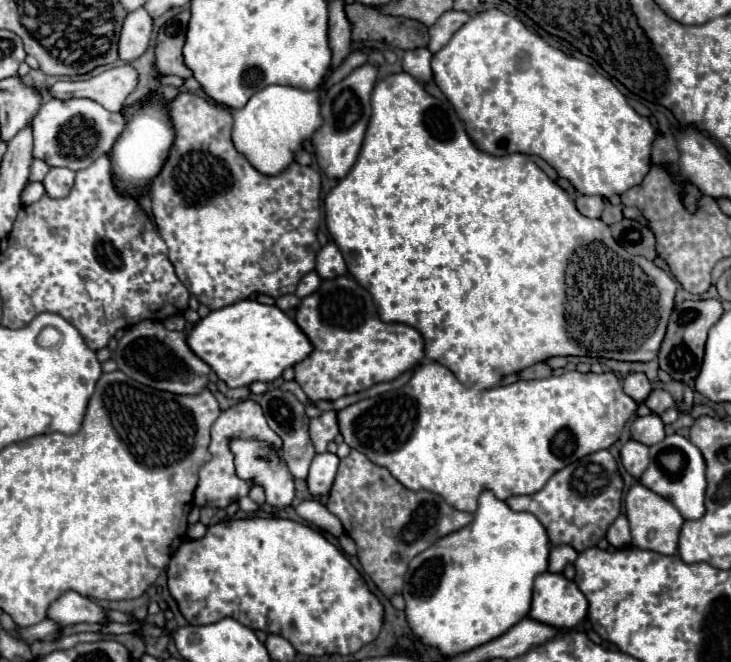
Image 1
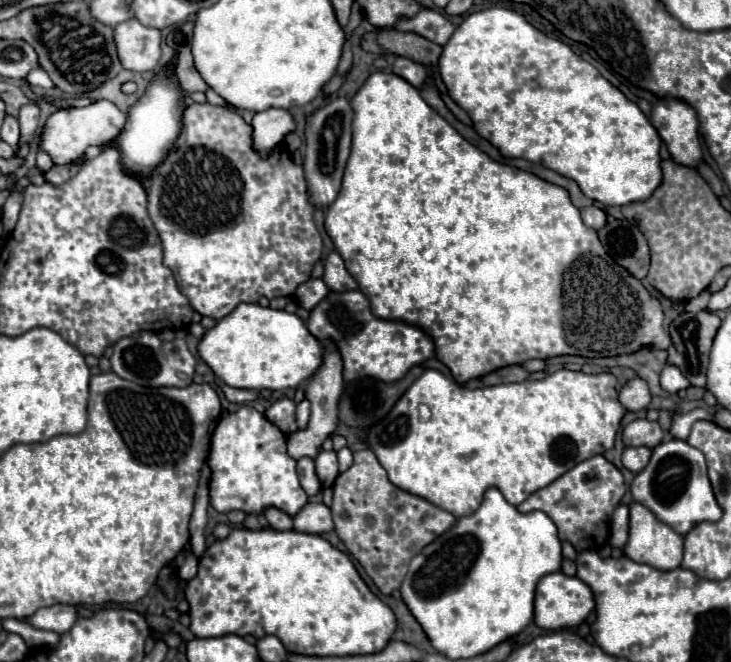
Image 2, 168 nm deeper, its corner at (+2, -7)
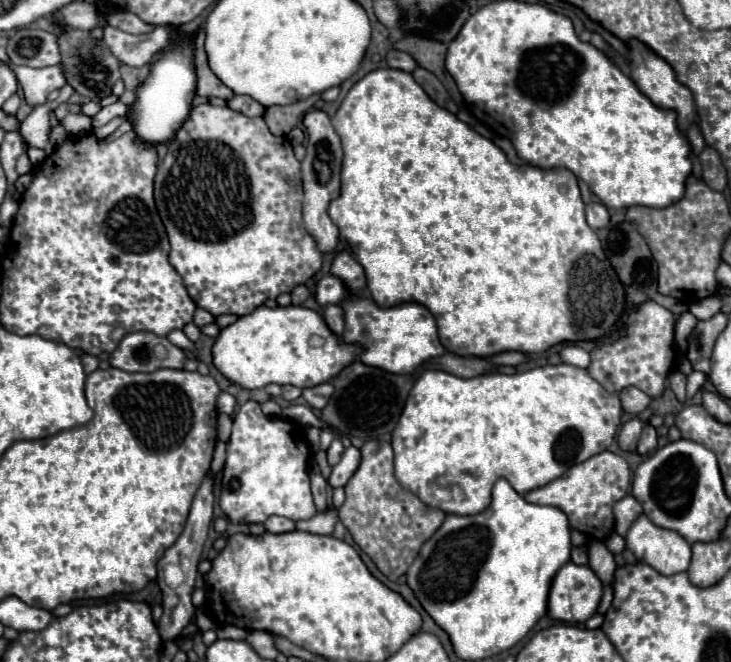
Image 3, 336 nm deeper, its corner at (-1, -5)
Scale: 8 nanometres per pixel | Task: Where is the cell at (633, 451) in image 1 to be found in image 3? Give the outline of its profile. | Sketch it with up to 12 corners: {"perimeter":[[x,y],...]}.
{"perimeter":[[645,425],[637,445],[639,455],[649,455],[657,447],[657,433]]}

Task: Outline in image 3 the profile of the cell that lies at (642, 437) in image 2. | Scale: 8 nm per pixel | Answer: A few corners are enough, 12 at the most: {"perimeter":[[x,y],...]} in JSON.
{"perimeter":[[629,419],[617,437],[623,451],[635,451],[645,427],[639,419]]}

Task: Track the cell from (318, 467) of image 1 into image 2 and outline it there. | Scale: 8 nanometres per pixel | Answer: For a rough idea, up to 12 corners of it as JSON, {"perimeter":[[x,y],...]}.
{"perimeter":[[336,451],[316,457],[316,473],[324,487],[338,477]]}

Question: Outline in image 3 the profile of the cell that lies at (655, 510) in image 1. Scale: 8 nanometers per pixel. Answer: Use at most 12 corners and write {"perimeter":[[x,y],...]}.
{"perimeter":[[641,513],[625,545],[661,575],[687,571],[691,545]]}

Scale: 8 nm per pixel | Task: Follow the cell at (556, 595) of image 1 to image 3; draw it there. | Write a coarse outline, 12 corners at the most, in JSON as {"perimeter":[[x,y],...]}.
{"perimeter":[[587,565],[553,577],[547,615],[583,623],[603,585]]}

